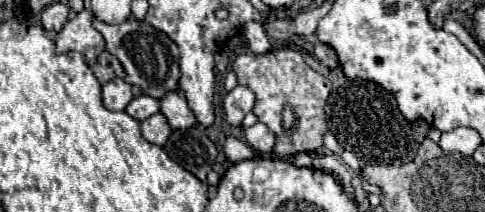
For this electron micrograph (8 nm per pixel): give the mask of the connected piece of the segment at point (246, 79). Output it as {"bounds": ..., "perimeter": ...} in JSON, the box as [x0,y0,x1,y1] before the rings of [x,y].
{"bounds":[232,49,330,159],"perimeter":[[[274,49],[264,55],[250,51],[238,53],[232,61],[232,71],[238,77],[238,85],[254,91],[256,103],[252,113],[276,135],[272,149],[276,157],[288,159],[296,153],[312,153],[322,147],[322,129],[326,129],[324,105],[330,95],[330,81],[310,69],[298,51]]]}

